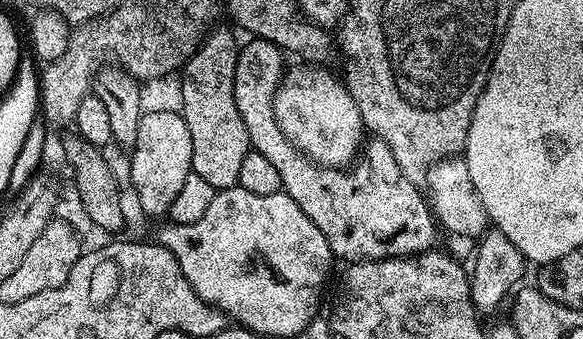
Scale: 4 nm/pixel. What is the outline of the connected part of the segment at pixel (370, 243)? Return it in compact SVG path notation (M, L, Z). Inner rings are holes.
M268 40L248 41L240 47L235 75L241 122L249 130L252 149L265 154L281 173L283 191L309 214L313 226L325 234L332 257L340 256L343 262L388 260L390 256L414 256L428 251L434 245L431 243L435 240L437 221L424 193L401 174L393 150L383 139L368 139L348 168L328 167L308 157L285 136L275 117L275 94L285 79L283 49Z

